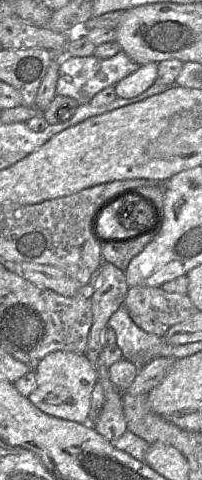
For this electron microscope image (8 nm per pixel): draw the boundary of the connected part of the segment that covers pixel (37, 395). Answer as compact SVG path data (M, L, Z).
M55 351L45 356L34 369L36 389L27 397L40 411L59 419L85 424L91 409L91 394L96 381L85 354Z

